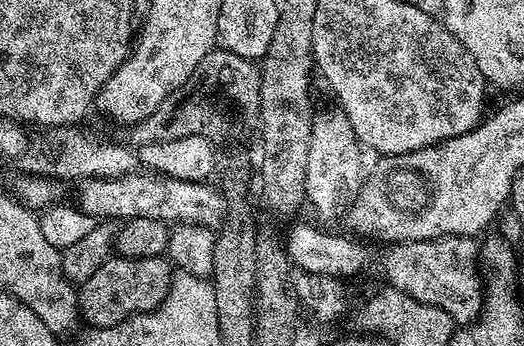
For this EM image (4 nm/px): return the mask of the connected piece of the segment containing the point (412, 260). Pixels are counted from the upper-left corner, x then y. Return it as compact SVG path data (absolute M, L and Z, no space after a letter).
M449 234L446 238L431 238L417 242L398 242L387 247L380 266L384 269L384 278L393 290L406 292L422 304L442 308L451 316L453 323L469 324L480 317L484 304L482 270L478 265L478 242L475 237Z

